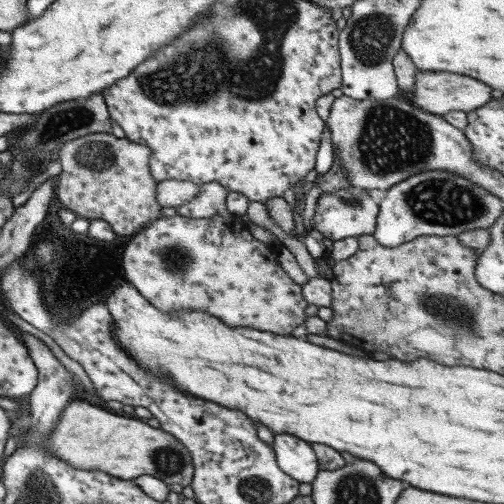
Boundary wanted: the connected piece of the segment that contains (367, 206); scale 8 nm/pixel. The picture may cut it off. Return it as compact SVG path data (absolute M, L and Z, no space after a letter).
M351 187L351 190L334 190L318 197L314 217L315 227L311 230L320 232L328 240L340 241L346 238L372 235L376 231L379 204L364 191Z

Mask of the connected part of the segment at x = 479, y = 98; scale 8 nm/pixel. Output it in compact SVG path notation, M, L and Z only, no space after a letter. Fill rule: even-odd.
M418 71L412 91L412 102L425 112L430 112L440 117L451 111L466 112L468 114L492 100L491 92L492 88L486 86L477 78L442 71Z

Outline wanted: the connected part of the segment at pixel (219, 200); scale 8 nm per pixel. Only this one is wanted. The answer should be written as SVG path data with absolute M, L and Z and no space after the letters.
M202 183L198 198L177 207L178 215L190 218L204 218L215 214L227 214L226 197L229 190L220 183Z

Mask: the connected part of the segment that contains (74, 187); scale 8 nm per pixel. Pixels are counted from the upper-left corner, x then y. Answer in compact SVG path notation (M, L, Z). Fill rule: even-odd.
M112 133L88 134L87 136L80 136L74 140L66 141L66 143L62 144L62 147L58 150L58 158L60 159L62 172L60 176L58 176L58 190L55 191L57 193L57 198L64 204L65 208L72 210L78 217L84 217L88 220L105 220L113 228L113 232L117 236L130 238L130 236L140 232L151 222L162 217L163 206L157 201L157 182L154 182L154 178L150 176L150 157L150 148L143 146L142 144L136 144L126 138L116 138Z

